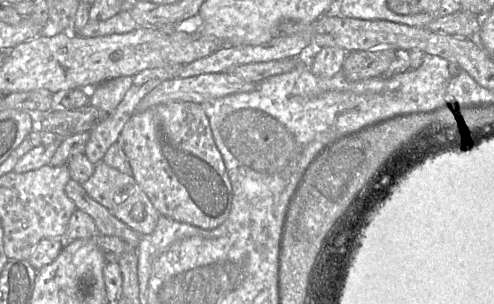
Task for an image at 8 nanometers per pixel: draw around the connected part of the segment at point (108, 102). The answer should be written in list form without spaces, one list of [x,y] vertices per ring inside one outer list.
[[[122,77],[89,89],[89,104],[104,111],[108,115],[111,114],[123,100],[132,82],[133,77]]]

